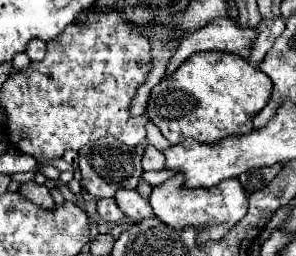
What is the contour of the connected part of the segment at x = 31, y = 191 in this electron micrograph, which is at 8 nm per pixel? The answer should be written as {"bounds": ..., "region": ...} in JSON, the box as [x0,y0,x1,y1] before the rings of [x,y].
{"bounds":[19,181,57,209],"region":[[[29,181],[29,183],[25,183],[25,185],[21,185],[21,191],[19,191],[23,197],[27,197],[29,201],[33,201],[33,203],[37,203],[39,207],[43,207],[43,209],[55,209],[57,205],[55,205],[55,201],[53,201],[53,197],[51,197],[51,191],[45,187],[45,185],[39,185],[39,183],[35,183],[35,181]]]}

